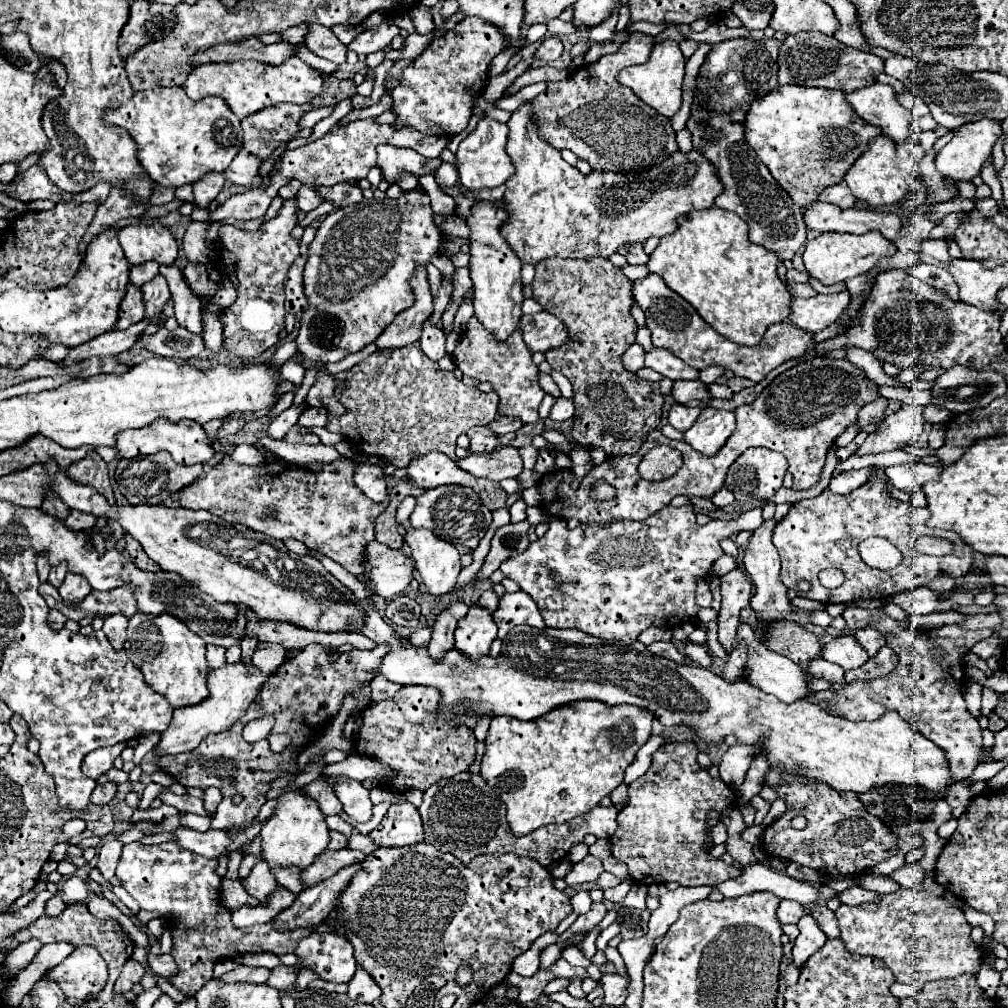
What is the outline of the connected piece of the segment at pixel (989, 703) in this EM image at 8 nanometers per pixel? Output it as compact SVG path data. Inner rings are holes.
M984 689L982 691L982 715L990 715L992 713L992 707L996 705L996 693L994 691L990 691L990 689Z

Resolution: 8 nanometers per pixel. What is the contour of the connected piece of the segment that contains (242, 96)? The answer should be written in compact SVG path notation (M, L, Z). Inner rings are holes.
M290 57L290 61L284 61L282 65L262 65L262 61L232 61L230 65L222 63L206 63L198 65L188 73L188 79L184 81L184 91L192 99L202 99L208 95L222 97L236 117L244 119L250 113L256 113L264 107L276 105L276 103L308 103L316 95L322 93L322 77L316 69L312 69L308 63L304 63L298 57Z

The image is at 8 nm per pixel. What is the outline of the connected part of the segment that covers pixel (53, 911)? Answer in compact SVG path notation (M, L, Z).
M56 893L56 895L52 895L52 899L46 903L46 913L48 913L48 915L60 915L60 913L64 911L64 907L66 907L66 903L64 903L62 897Z

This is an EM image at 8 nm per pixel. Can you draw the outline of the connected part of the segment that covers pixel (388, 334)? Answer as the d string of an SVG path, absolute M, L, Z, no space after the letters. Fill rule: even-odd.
M418 269L410 279L410 285L414 287L416 303L410 309L398 313L398 317L382 331L382 335L376 339L378 349L396 349L418 341L422 333L422 321L426 321L432 315L434 303L430 295L426 269Z

